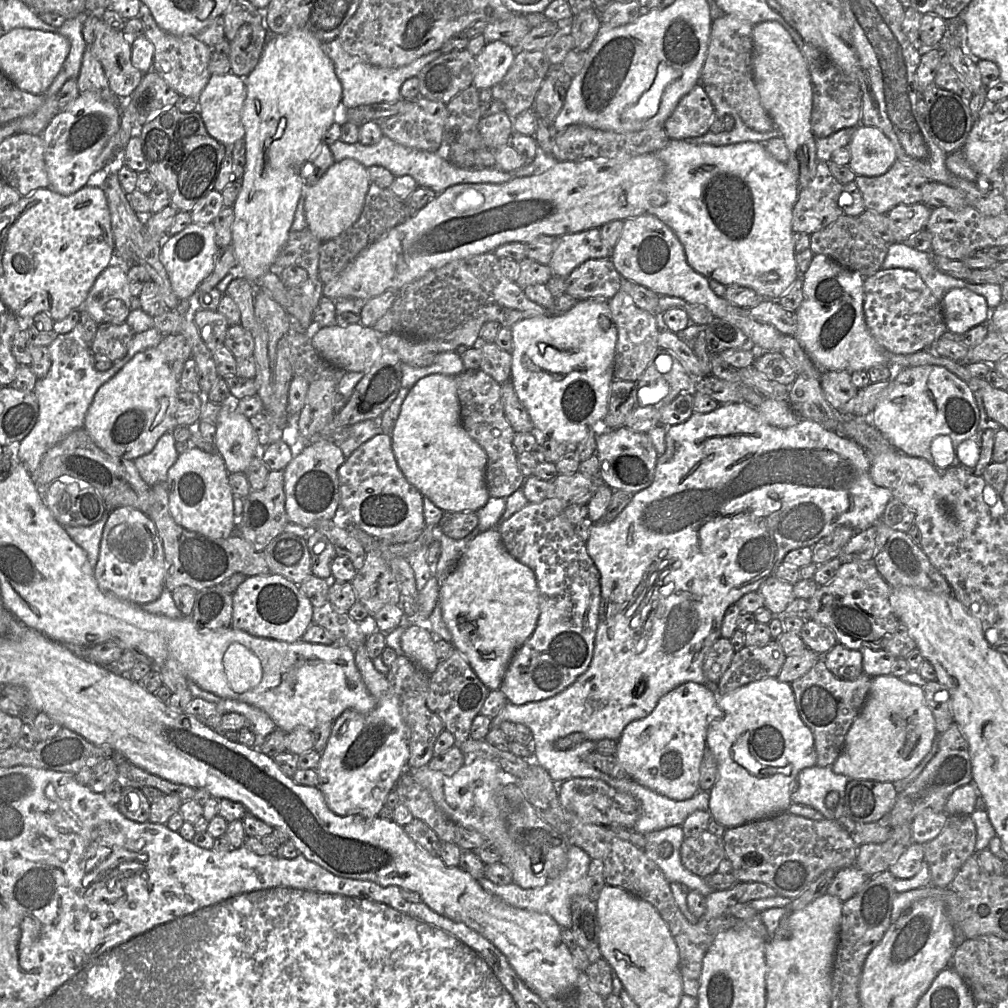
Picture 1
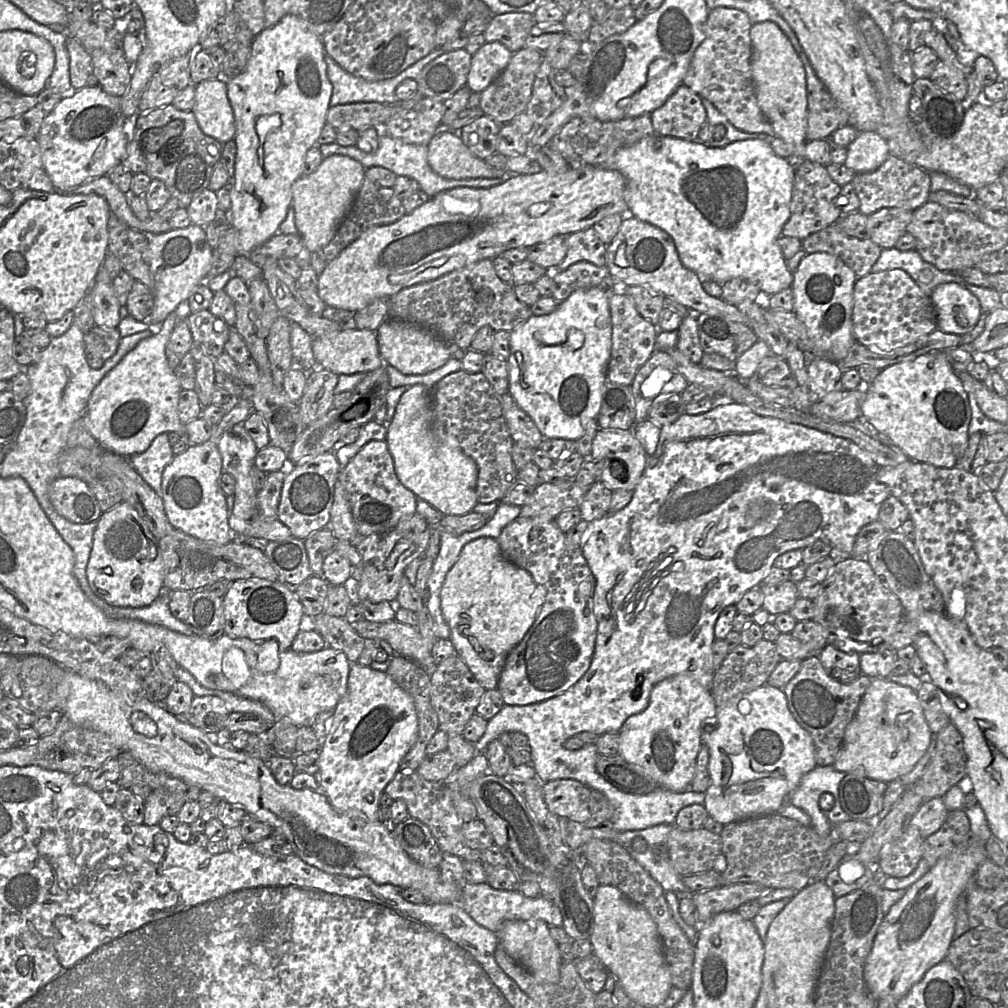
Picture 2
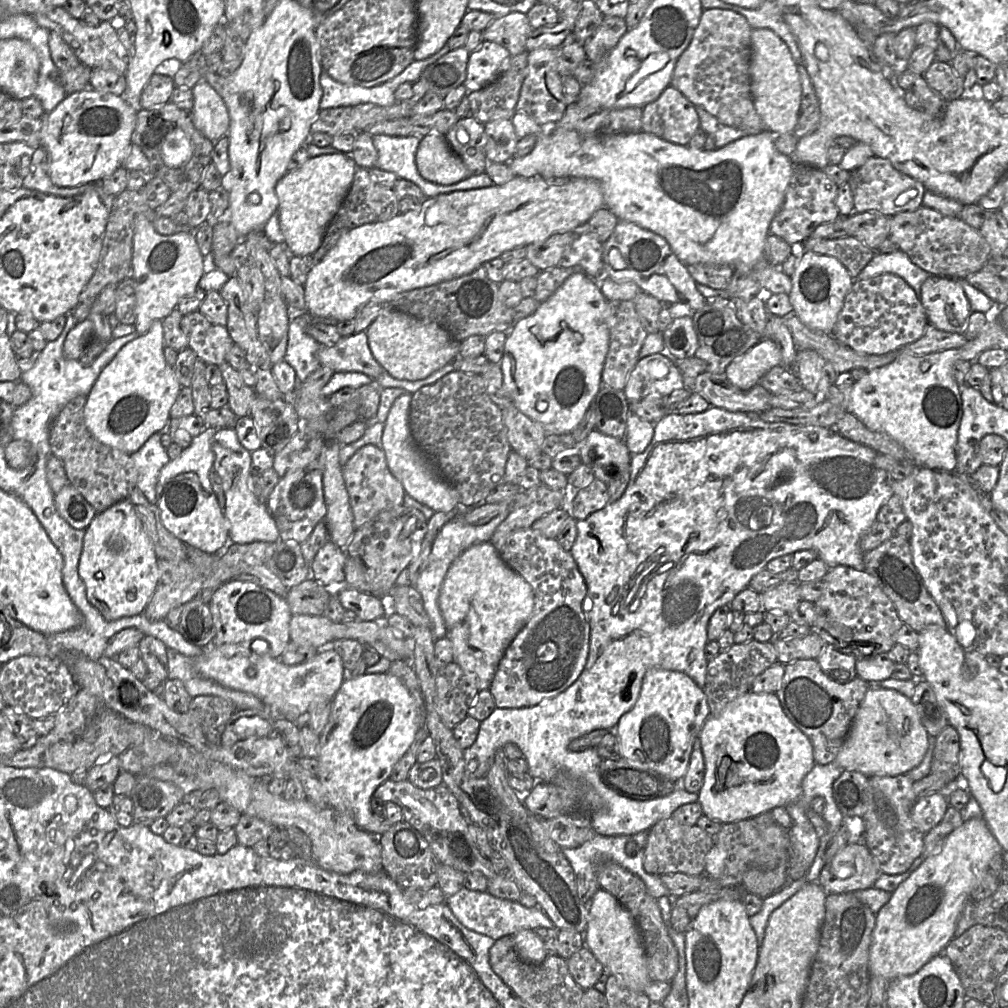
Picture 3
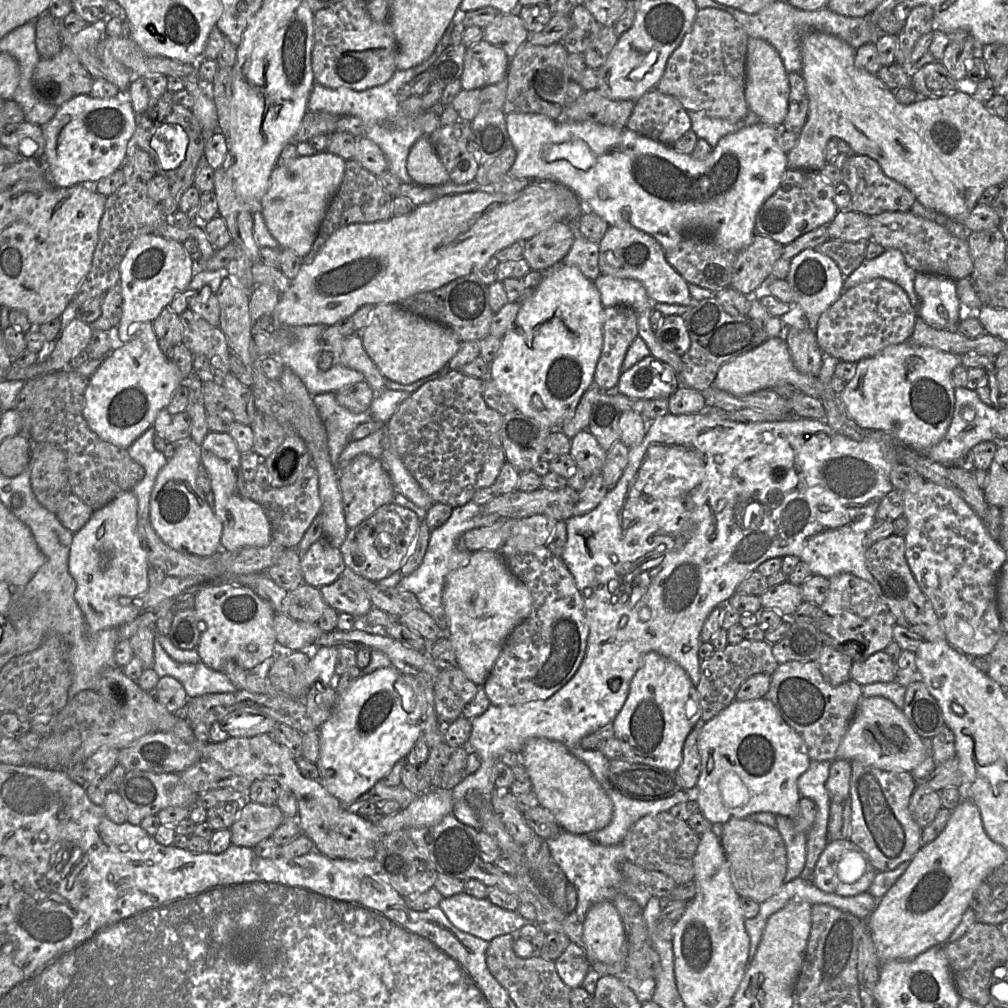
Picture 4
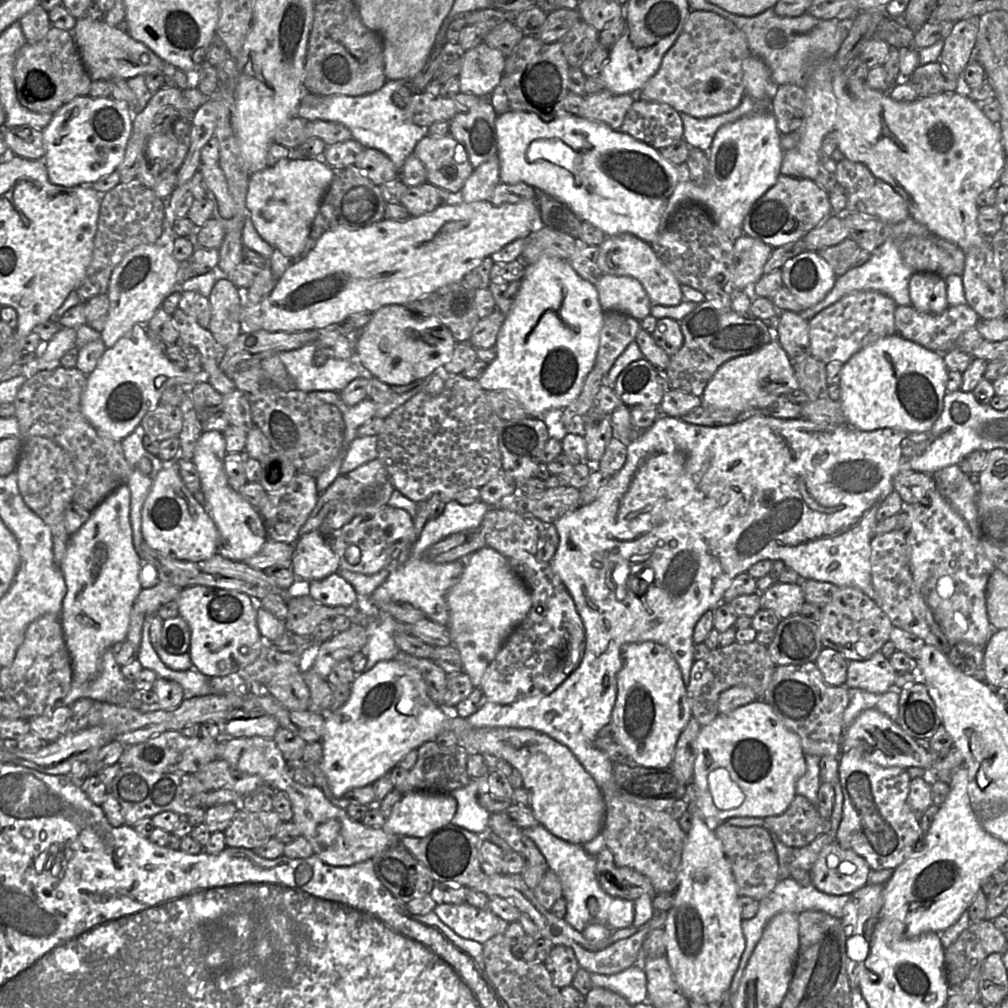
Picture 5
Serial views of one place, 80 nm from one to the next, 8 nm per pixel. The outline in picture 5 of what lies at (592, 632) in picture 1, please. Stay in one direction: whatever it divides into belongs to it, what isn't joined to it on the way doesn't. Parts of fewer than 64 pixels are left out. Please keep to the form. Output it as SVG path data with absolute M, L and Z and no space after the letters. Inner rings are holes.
M517 552L508 559L531 593L531 608L489 665L480 685L485 700L498 704L553 692L578 666L585 648L585 628L573 597L549 562Z

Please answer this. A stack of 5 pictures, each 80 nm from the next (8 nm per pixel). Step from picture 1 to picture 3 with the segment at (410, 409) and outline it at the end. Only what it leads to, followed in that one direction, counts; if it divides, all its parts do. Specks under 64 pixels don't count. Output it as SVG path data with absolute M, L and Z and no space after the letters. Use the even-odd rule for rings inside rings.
M411 393L398 397L384 422L381 448L391 474L402 485L405 493L433 511L457 512L459 496L452 486L433 469L428 457L415 442L409 426Z

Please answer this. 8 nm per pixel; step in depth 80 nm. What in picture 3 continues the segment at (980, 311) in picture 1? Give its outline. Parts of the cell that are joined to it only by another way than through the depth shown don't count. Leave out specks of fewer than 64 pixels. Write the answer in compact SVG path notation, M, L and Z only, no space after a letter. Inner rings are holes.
M931 275L921 285L920 301L929 324L946 332L964 333L972 309L955 279Z

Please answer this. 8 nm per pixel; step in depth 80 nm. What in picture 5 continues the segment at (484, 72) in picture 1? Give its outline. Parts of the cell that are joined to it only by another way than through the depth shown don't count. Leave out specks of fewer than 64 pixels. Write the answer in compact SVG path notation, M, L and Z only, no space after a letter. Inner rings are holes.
M484 42L465 51L457 77L460 93L488 97L500 83L505 63L503 53Z

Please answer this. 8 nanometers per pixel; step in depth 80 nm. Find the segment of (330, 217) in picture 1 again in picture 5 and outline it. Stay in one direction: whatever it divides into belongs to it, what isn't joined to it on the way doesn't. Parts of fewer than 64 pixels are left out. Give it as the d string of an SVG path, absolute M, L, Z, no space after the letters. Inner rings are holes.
M281 159L273 166L249 176L246 207L257 233L289 257L299 256L306 247L311 226L329 187L334 170L322 159Z

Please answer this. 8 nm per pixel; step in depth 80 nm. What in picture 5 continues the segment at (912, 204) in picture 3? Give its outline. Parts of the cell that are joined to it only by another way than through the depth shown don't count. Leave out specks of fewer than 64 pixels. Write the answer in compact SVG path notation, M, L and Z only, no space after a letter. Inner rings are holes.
M844 158L837 163L835 174L838 184L849 191L846 212L876 216L893 225L904 221L909 216L906 200L888 183L875 177L866 165Z

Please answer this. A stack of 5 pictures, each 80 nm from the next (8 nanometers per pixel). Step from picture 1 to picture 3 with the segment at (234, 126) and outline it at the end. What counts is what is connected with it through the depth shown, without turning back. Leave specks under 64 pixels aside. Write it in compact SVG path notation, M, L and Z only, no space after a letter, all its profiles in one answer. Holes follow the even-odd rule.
M200 80L191 90L194 99L191 112L195 127L212 141L226 136L230 118L220 94L204 80Z

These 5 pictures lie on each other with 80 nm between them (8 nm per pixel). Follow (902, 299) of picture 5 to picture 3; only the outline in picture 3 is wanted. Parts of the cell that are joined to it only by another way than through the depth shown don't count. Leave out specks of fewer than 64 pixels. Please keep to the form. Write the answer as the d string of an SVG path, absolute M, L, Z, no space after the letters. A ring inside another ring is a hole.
M898 250L890 253L875 253L855 280L863 280L885 273L896 274L903 278L919 298L921 285L931 276L930 273L914 264L905 252Z

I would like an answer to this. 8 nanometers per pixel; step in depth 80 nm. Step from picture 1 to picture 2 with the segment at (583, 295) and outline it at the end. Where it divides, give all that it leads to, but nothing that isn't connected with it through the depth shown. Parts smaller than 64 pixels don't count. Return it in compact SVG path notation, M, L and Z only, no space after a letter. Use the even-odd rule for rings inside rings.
M587 261L573 264L566 270L554 270L551 275L554 281L551 297L558 303L566 300L578 289L601 287L612 294L620 288L606 265L598 267Z

